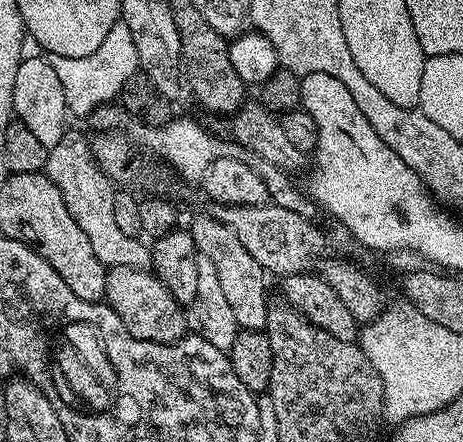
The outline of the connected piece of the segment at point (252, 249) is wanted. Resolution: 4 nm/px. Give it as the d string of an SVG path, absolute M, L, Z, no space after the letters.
M274 204L263 206L217 206L215 215L227 228L231 228L240 243L247 248L248 252L255 258L265 272L284 276L287 274L304 274L310 269L313 262L313 254L317 254L325 246L325 238L316 230L314 223L304 218L297 212L288 208L279 207Z

